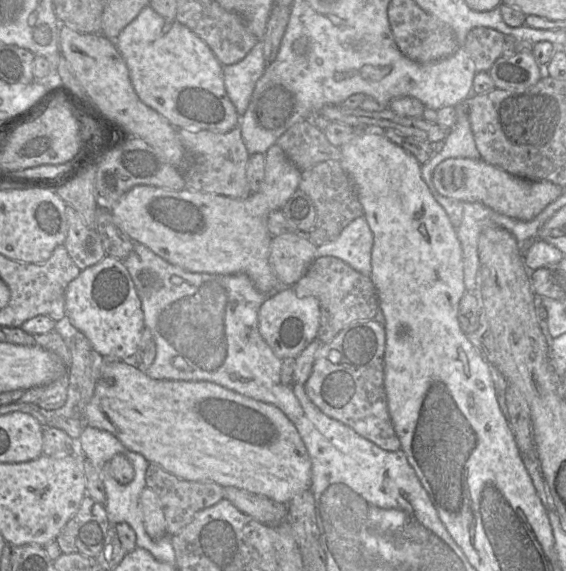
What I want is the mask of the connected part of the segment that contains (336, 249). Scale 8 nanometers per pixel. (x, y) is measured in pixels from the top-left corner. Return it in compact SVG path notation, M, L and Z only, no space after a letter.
M363 215L349 223L335 240L318 246L315 254L316 258L338 258L362 275L370 277L372 247L373 233Z

